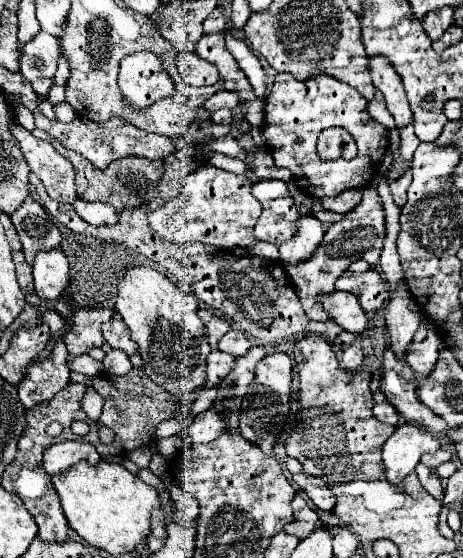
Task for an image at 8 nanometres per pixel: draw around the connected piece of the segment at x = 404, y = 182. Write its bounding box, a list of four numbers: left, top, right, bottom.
[390,169,412,207]

